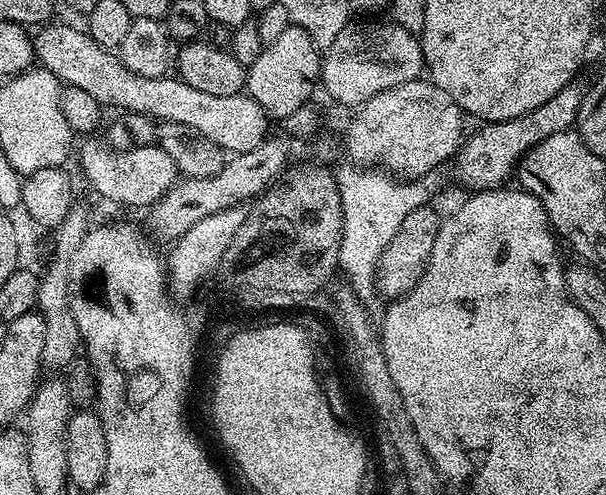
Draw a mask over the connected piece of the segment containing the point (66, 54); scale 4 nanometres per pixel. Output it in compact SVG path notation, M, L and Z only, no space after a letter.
M48 23L34 33L35 60L49 70L64 86L78 86L85 90L101 106L123 108L124 113L136 112L150 116L156 122L180 123L203 135L221 148L224 153L248 152L267 139L269 114L253 97L237 94L205 94L193 90L178 75L168 74L157 78L145 78L130 72L122 60L108 49L101 47L86 31L70 28L67 24Z

